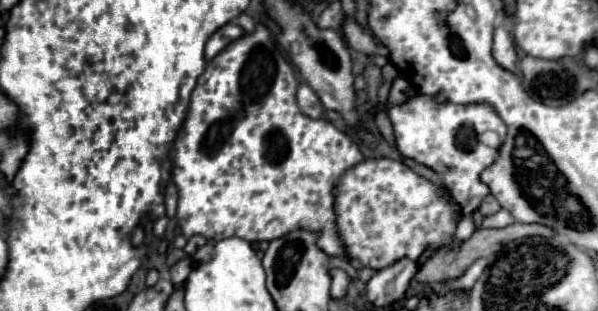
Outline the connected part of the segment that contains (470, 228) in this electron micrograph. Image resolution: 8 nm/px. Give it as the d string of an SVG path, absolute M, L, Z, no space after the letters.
M464 215L462 221L460 221L460 225L458 225L458 229L456 229L456 239L458 239L458 243L464 243L466 239L470 239L476 229L472 215Z

